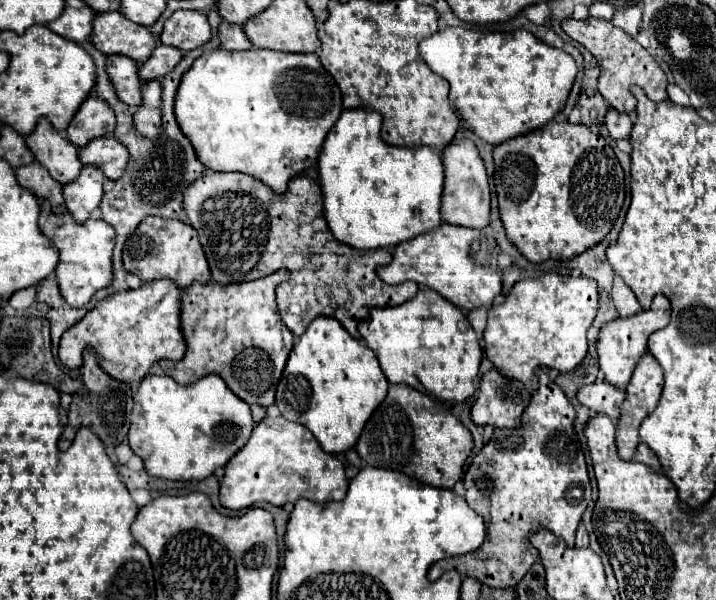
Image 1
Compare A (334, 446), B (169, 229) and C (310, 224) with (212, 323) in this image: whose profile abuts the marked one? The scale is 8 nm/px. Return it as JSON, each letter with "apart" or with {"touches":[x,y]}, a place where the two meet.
{"A":{"touches":[282,370]},"B":{"touches":[197,282]},"C":{"touches":[248,280]}}

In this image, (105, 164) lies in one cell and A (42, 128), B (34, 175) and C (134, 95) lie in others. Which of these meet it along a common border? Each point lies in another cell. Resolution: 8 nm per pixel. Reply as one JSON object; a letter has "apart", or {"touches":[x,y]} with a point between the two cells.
{"A":{"touches":[78,157]},"B":"apart","C":"apart"}

